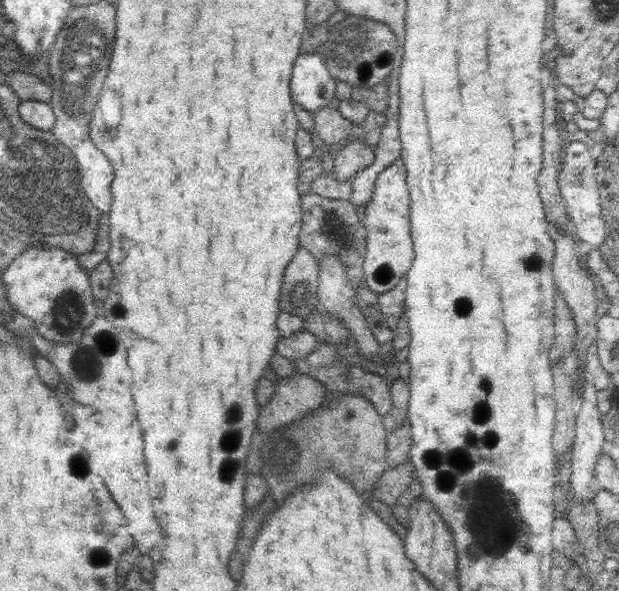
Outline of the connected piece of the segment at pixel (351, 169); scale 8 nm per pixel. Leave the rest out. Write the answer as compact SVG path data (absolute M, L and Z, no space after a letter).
M359 138L357 142L347 144L343 150L333 154L333 162L335 162L333 176L339 182L353 180L359 172L363 172L367 166L371 166L373 160L375 160L373 148L363 138Z

